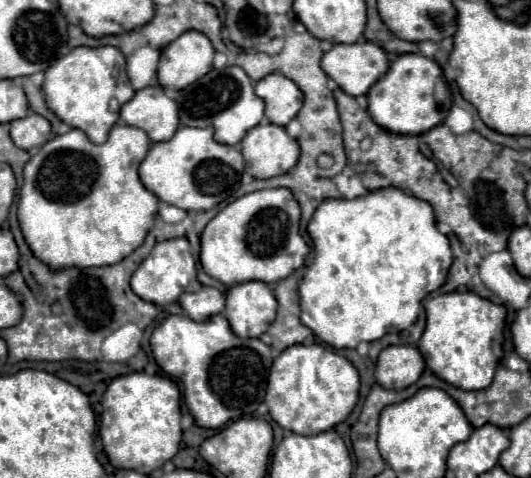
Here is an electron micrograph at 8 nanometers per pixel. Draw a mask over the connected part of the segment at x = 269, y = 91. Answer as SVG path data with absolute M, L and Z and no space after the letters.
M270 73L256 83L256 95L266 105L266 117L274 125L286 125L302 107L304 95L294 81L280 73Z

